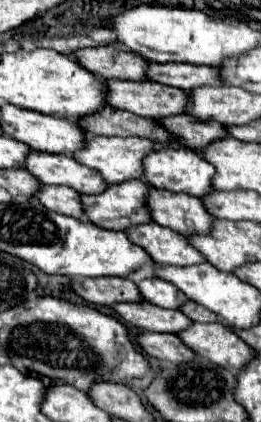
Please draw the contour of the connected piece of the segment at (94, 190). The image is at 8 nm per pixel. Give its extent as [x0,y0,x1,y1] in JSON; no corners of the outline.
[24,152,104,194]

